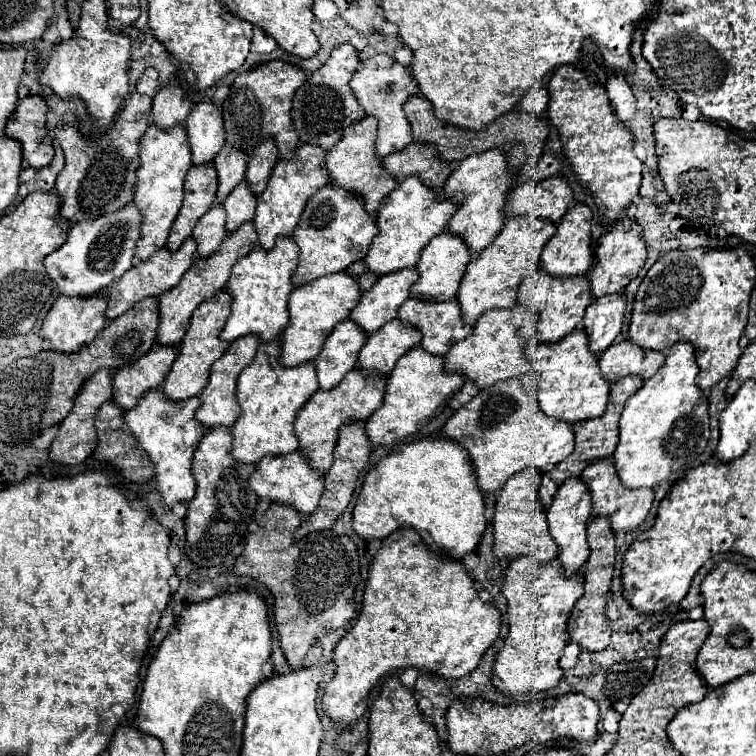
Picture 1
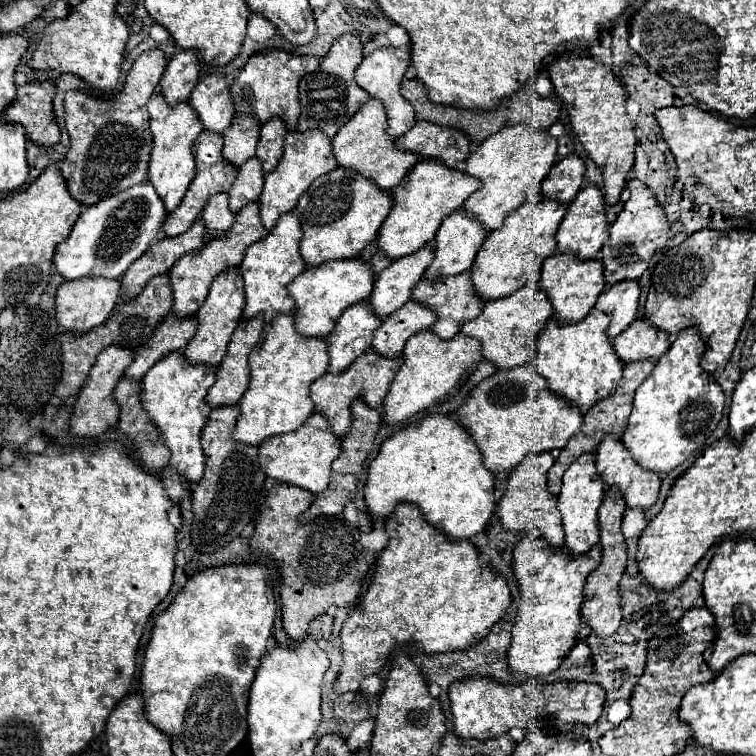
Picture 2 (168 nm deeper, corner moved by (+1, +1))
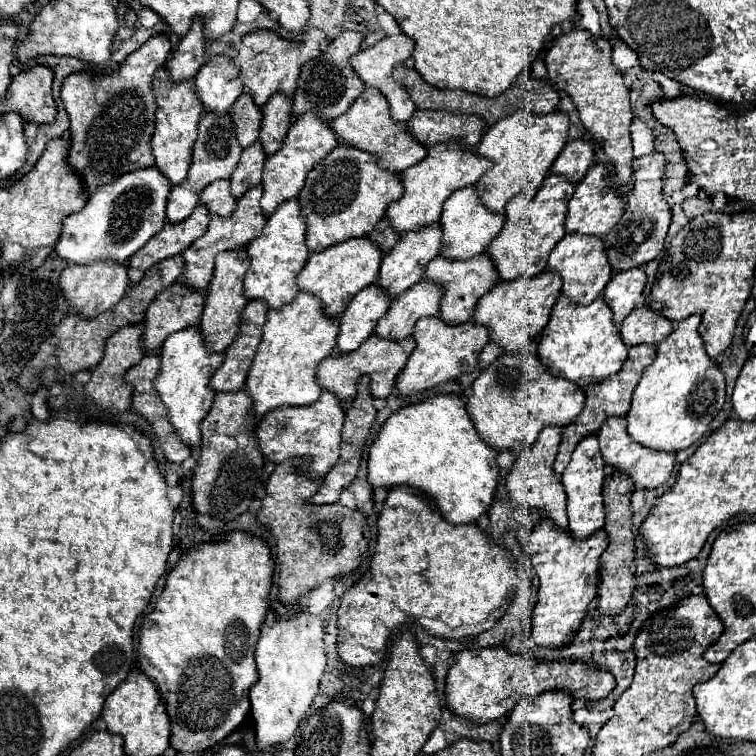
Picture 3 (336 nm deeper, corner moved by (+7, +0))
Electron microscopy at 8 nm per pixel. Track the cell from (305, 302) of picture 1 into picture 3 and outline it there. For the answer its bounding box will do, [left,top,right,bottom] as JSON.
[298,238,382,318]

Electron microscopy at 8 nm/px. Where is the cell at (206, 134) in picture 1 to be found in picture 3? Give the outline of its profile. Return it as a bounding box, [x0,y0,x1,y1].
[196,56,242,114]

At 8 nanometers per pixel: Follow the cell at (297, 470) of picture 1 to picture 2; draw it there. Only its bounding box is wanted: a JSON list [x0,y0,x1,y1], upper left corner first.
[258,413,340,495]

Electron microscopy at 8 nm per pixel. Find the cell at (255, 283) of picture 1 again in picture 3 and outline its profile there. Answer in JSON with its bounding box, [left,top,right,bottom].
[244,198,310,308]

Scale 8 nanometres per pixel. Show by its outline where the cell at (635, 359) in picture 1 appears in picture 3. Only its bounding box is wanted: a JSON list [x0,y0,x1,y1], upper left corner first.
[620,304,674,348]

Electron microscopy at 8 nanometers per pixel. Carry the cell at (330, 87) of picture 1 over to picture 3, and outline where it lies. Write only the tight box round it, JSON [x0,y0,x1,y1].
[292,32,366,122]

